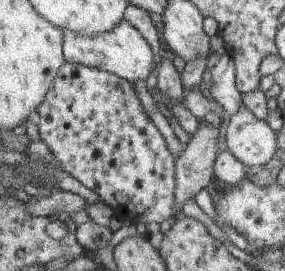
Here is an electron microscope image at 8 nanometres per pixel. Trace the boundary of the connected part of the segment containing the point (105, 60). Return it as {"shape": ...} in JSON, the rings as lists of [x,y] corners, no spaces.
{"shape":[[[127,18],[113,31],[108,31],[105,34],[88,36],[71,30],[64,30],[64,35],[64,54],[69,63],[111,72],[133,84],[145,81],[155,67],[155,53],[153,53],[151,44]]]}

